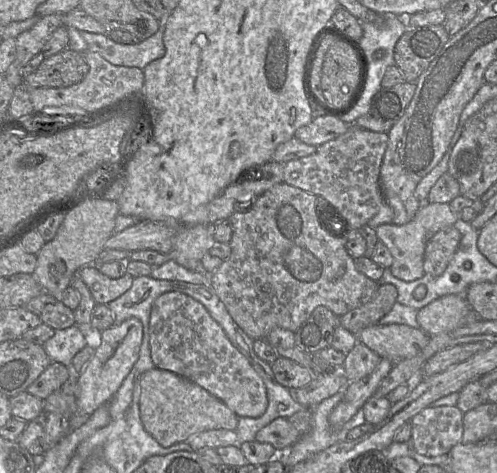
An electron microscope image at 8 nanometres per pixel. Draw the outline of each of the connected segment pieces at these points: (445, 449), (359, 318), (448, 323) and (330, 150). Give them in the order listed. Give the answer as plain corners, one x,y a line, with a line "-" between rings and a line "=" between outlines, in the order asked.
457,406
426,407
411,418
411,440
415,450
426,457
448,455
450,450
462,442
463,413
=
379,283
374,298
340,316
340,324
357,335
362,329
379,323
391,311
396,301
396,287
391,284
=
448,294
433,300
417,311
417,321
429,336
451,331
480,319
471,309
465,295
=
356,125
317,147
315,153
284,163
284,182
325,198
354,229
359,229
378,212
383,198
380,167
388,145
388,133

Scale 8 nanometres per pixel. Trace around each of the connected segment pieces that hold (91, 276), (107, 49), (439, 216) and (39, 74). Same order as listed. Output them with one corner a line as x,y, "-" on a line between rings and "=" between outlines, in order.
92,264
81,268
79,275
90,290
96,303
105,305
128,291
134,279
128,273
120,278
109,278
=
164,25
149,38
138,44
121,44
112,40
107,34
80,31
90,51
100,54
113,65
137,67
144,69
150,62
164,56
=
424,202
412,220
396,225
394,223
384,223
377,226
376,234
389,249
393,256
393,263
390,266
392,274
404,281
413,281
421,278
424,273
424,252
429,238
438,230
451,226
458,219
449,203
430,203
=
69,48
45,58
36,71
24,78
27,88
63,88
84,80
89,65
84,53

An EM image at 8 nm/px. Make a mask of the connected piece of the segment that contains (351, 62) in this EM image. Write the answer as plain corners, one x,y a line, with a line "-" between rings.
332,42
322,64
324,101
336,109
348,108
358,92
362,77
363,63
358,52
346,42

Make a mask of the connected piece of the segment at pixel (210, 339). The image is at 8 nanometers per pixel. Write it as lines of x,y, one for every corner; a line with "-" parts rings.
178,291
163,293
152,304
149,334
151,358
156,368
171,371
201,386
221,400
237,417
256,418
264,414
268,400
262,378
199,301

